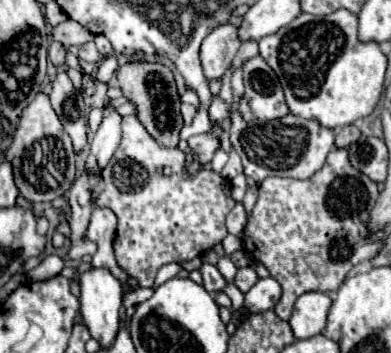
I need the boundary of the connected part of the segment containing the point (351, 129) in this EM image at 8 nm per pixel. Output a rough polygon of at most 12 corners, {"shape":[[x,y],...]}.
{"shape":[[356,124],[336,130],[336,146],[348,148],[360,138]]}

